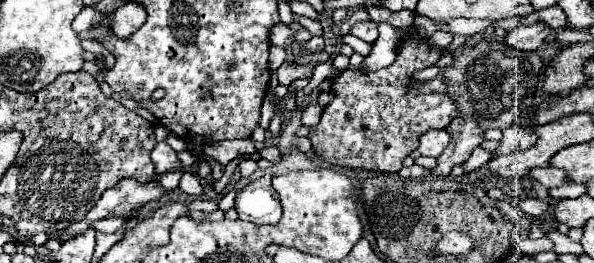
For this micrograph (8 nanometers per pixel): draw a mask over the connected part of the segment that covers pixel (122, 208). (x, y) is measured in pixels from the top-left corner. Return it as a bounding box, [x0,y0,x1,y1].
[48,179,164,239]

